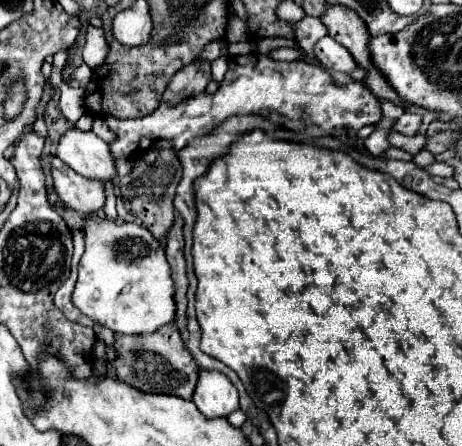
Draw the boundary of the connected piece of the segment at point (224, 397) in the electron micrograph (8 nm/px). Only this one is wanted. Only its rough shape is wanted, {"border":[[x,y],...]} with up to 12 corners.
{"border":[[198,369],[192,401],[208,419],[238,409],[224,373]]}

